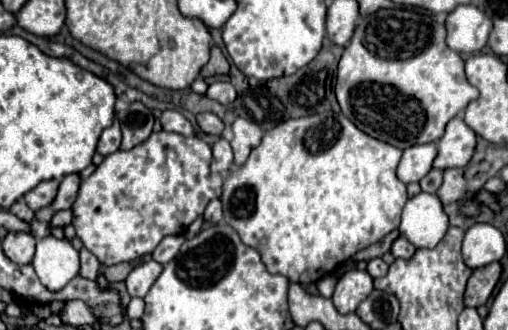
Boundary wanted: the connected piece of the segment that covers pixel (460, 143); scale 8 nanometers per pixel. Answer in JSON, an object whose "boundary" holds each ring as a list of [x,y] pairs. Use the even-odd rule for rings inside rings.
{"boundary":[[[454,117],[446,125],[446,133],[436,143],[438,155],[434,159],[436,169],[448,167],[464,167],[476,147],[476,133],[462,121],[462,117]]]}

